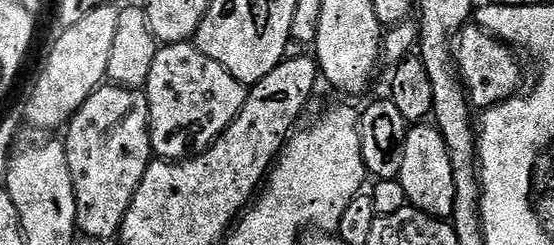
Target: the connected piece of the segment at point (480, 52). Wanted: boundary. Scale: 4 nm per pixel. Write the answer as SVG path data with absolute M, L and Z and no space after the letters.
M469 24L463 26L456 35L454 43L454 57L460 71L460 80L464 84L464 91L468 93L468 101L477 111L483 112L496 106L499 102L506 102L517 93L520 86L520 62L512 55L513 47L507 42L501 42L499 38L488 34L482 27Z

